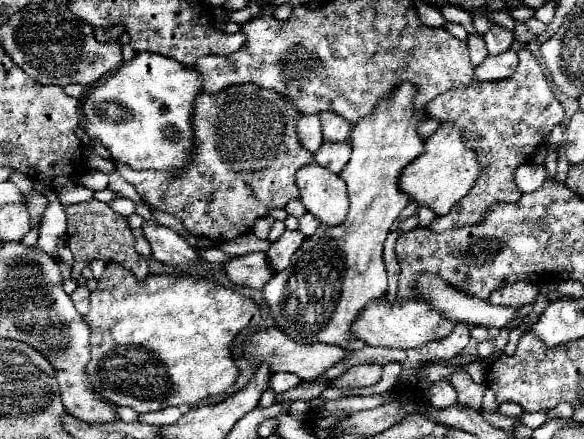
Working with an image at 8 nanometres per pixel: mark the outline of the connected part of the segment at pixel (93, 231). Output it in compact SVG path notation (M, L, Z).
M84 201L76 205L64 207L68 215L68 231L66 231L66 241L68 247L74 255L74 259L84 261L84 267L88 265L90 259L102 259L106 263L120 263L128 267L138 279L144 279L148 273L148 263L146 259L132 247L134 245L134 235L126 223L126 219L118 213L114 213L106 203L100 201Z

